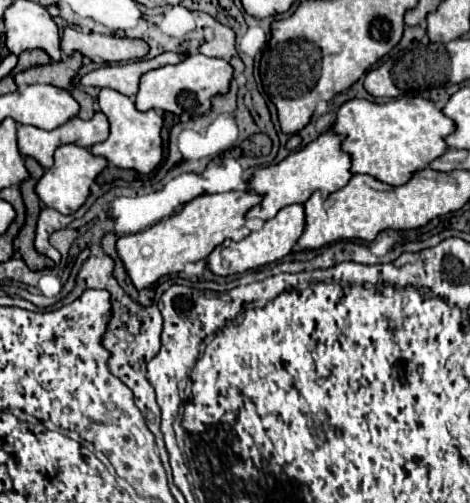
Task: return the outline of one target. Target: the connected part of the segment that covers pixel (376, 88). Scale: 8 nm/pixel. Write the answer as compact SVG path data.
M385 58L377 68L371 68L365 76L365 90L371 96L389 96L389 98L397 98L401 94L401 90L395 86L393 78L391 78L391 68L393 68L393 60Z

